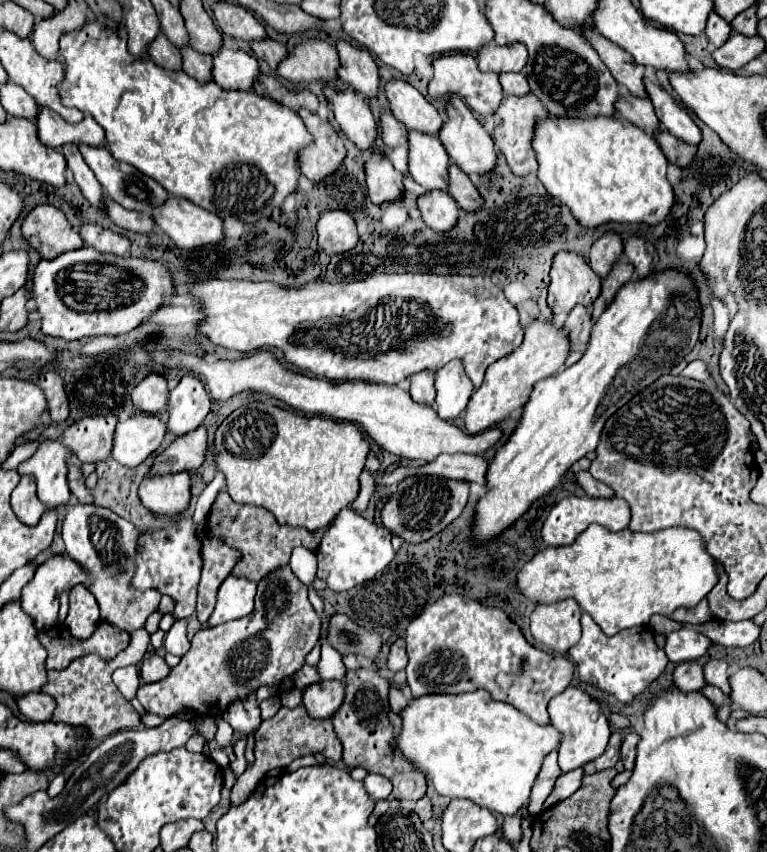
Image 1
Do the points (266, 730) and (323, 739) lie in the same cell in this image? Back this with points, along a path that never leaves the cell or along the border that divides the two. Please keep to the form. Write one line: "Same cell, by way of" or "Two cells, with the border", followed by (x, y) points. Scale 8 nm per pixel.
Same cell, by way of (305, 735), (311, 739), (320, 743)

